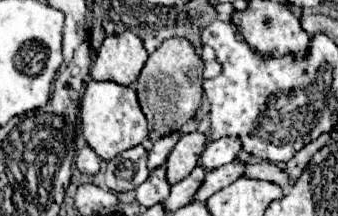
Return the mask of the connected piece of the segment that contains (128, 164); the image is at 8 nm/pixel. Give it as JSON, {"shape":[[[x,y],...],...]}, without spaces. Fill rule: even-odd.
{"shape":[[[143,145],[119,153],[115,159],[107,161],[105,167],[105,183],[115,193],[137,189],[147,177],[147,151]]]}

